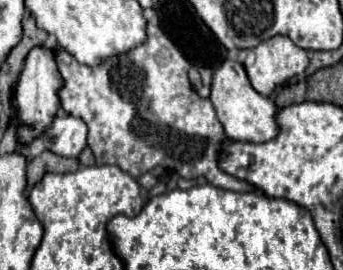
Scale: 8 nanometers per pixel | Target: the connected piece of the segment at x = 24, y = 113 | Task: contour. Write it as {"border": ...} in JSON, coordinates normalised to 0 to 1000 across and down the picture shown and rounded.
{"border":[[[99,174],[70,226],[70,256],[47,307],[47,404],[52,404],[52,478],[47,507],[52,530],[93,530],[99,515],[122,507],[140,463],[157,448],[163,411],[175,396],[169,337],[181,330],[181,278],[163,241],[163,181],[140,174]]]}

